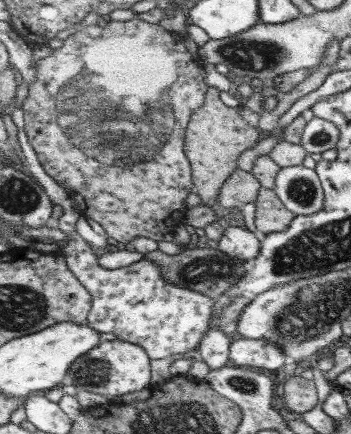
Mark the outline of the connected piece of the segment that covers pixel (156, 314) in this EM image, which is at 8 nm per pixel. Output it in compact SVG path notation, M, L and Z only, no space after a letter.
M18 129L16 136L28 173L38 180L38 184L44 186L52 203L62 207L62 215L53 224L68 234L70 241L62 244L61 253L67 258L72 272L92 293L92 310L87 324L100 332L111 332L124 341L143 346L152 360L169 358L172 354L194 350L198 352L200 343L210 328L216 300L198 291L171 283L164 278L160 265L145 256L131 265L118 269L102 268L98 262L97 248L77 229L82 213L76 208L76 202L64 187L57 185L45 174L24 131Z

